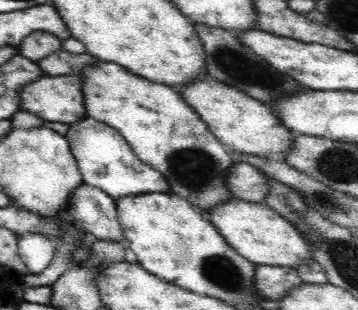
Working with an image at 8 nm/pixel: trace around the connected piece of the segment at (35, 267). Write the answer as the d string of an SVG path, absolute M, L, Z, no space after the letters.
M42 234L17 236L17 251L27 268L28 275L42 274L52 262L54 246L52 241Z

